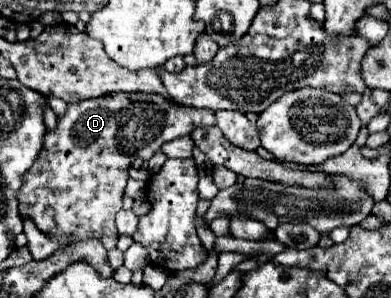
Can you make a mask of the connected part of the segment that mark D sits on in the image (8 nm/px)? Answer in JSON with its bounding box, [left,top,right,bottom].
[19,92,215,250]

